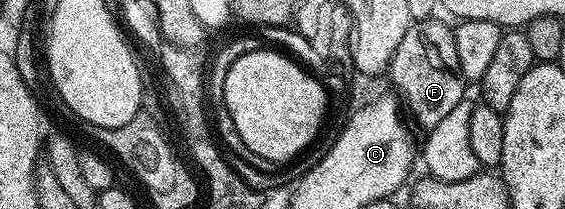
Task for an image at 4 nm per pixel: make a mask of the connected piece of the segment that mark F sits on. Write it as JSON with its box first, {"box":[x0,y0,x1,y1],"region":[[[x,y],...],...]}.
{"box":[387,19,467,130],"region":[[[437,19],[410,23],[407,34],[403,34],[403,42],[399,42],[399,50],[395,50],[391,58],[387,73],[387,79],[397,87],[396,95],[411,120],[413,115],[412,123],[417,123],[422,130],[439,126],[440,120],[447,118],[447,114],[451,114],[451,110],[455,110],[455,106],[467,96],[466,81],[457,67],[453,28]]]}

